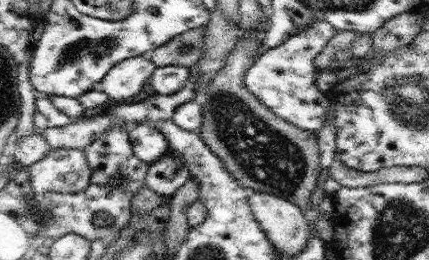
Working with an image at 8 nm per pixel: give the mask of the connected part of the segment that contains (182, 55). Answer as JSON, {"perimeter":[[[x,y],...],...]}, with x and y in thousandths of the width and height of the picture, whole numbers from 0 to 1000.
{"perimeter":[[[459,104],[403,138],[403,150],[345,208],[364,258],[427,254],[448,265],[473,208],[473,146],[483,104]]]}

